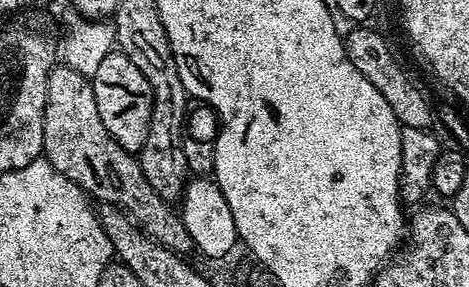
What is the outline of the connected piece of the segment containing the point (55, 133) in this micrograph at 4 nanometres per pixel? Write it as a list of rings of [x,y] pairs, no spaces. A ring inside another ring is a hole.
[[[63,64],[55,65],[48,76],[48,92],[46,93],[46,107],[44,108],[44,140],[42,141],[42,154],[46,161],[52,164],[52,168],[56,168],[56,172],[68,176],[68,180],[72,180],[76,183],[95,203],[114,206],[117,210],[124,210],[127,216],[129,216],[148,237],[154,238],[160,245],[167,246],[169,250],[174,251],[174,253],[179,256],[189,255],[189,253],[194,250],[194,241],[192,240],[192,236],[188,236],[188,228],[184,228],[179,211],[175,209],[171,203],[165,202],[156,192],[156,188],[152,188],[152,184],[148,184],[148,176],[144,176],[144,172],[140,168],[137,157],[130,154],[124,148],[120,148],[120,144],[116,144],[116,140],[112,140],[108,128],[104,128],[104,120],[100,120],[100,111],[96,108],[93,81],[91,81],[89,77],[81,75],[80,72],[74,71],[72,68]]]

